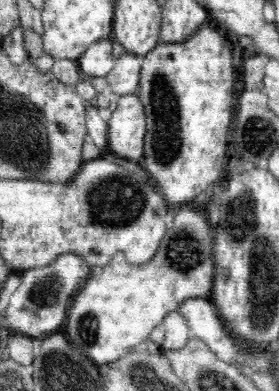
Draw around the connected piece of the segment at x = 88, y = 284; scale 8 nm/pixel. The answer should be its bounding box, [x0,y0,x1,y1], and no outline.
[63,204,214,367]

